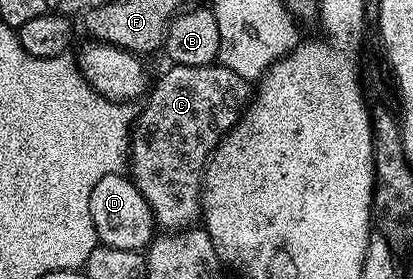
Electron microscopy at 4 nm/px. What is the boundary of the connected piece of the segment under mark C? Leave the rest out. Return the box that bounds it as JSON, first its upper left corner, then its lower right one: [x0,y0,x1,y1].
[128,64,252,232]

